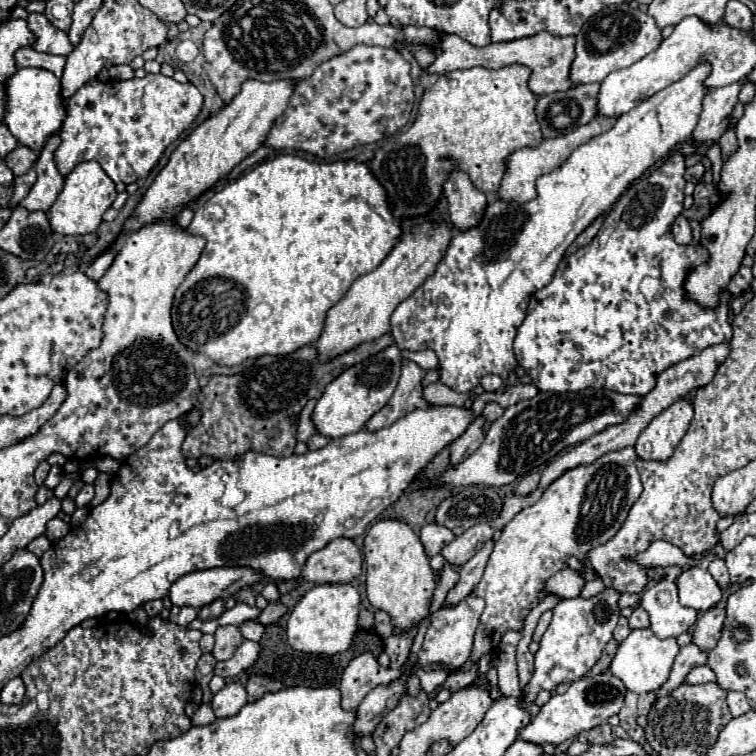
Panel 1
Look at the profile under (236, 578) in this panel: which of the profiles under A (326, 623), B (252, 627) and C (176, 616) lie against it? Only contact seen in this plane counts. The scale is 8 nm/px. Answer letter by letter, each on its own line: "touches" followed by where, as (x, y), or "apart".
A: apart
B: apart
C: touches (186, 606)

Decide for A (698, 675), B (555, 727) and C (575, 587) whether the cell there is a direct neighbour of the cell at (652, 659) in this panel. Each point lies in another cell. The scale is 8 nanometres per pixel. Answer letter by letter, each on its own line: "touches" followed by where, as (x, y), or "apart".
A: apart
B: touches (619, 678)
C: apart

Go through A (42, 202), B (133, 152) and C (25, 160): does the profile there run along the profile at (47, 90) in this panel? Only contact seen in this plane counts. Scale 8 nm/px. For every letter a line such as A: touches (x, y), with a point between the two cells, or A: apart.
A: touches (46, 139)
B: touches (64, 117)
C: touches (28, 147)

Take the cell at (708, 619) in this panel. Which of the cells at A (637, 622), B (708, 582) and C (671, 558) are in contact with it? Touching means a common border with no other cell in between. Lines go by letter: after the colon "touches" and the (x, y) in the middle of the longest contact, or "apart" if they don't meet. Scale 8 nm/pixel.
A: apart
B: touches (708, 609)
C: apart

